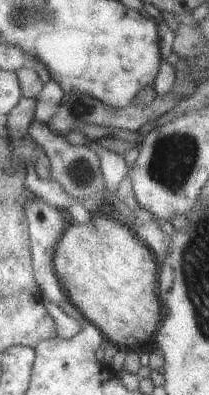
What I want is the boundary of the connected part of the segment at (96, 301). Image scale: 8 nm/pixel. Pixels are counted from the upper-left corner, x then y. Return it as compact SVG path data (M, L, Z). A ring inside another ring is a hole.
M113 214L106 218L93 216L87 224L70 220L53 256L55 274L66 298L87 321L101 328L105 338L111 338L120 349L147 342L161 324L162 308L157 296L158 265L154 254L141 242L135 231L129 225L121 224L116 217L113 218Z

